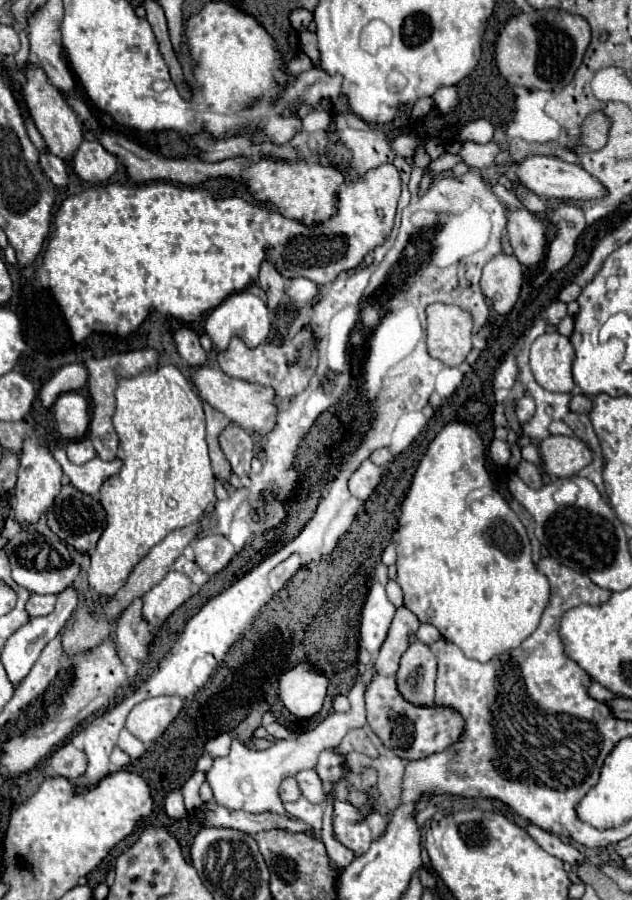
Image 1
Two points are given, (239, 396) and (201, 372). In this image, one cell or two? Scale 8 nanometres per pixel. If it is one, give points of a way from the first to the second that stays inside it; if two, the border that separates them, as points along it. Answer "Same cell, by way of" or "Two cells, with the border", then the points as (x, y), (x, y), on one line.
Same cell, by way of (220, 390)

